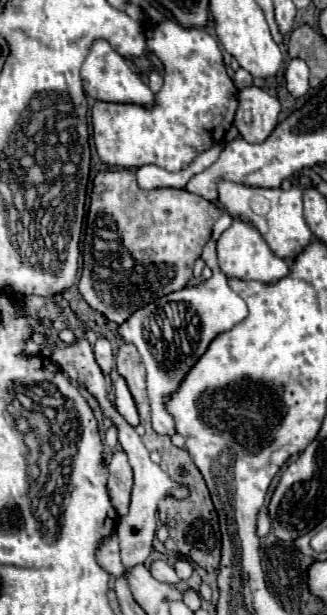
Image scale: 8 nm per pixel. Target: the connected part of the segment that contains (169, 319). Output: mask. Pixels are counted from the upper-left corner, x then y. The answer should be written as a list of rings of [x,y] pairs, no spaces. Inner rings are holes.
[[[210,237],[204,245],[201,258],[214,271],[208,281],[202,281],[194,287],[184,287],[162,297],[162,303],[150,303],[136,311],[128,323],[120,325],[120,335],[126,343],[136,345],[142,363],[146,367],[146,385],[152,411],[152,427],[156,433],[174,435],[174,417],[168,413],[166,403],[180,389],[186,373],[196,365],[196,361],[206,353],[208,345],[224,331],[230,331],[234,325],[242,323],[248,315],[246,303],[230,289],[228,279],[218,269],[216,239]]]

